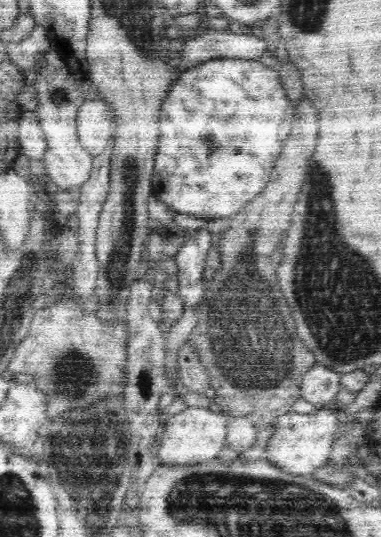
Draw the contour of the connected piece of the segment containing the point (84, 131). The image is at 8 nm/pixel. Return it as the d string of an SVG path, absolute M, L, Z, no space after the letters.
M88 96L76 118L76 131L82 147L93 157L111 146L113 121L110 105L101 98Z

